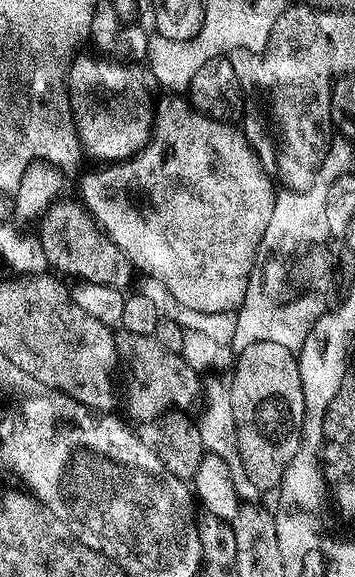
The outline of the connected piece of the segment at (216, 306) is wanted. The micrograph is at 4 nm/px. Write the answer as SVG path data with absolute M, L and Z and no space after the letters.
M159 98L154 109L154 133L150 136L150 142L147 143L145 150L132 160L107 168L106 173L84 176L82 179L82 196L80 196L81 202L86 210L93 215L98 226L106 232L106 236L130 258L133 267L143 276L163 284L181 304L188 305L189 308L196 309L197 312L201 313L237 312L244 301L244 293L248 293L248 281L256 261L256 249L262 243L264 229L268 229L268 220L272 217L272 209L276 206L275 180L272 175L272 180L270 180L270 175L266 172L269 170L258 160L258 154L250 148L250 142L237 126L206 118L206 116L194 110L185 98L162 98L166 99L161 100Z

